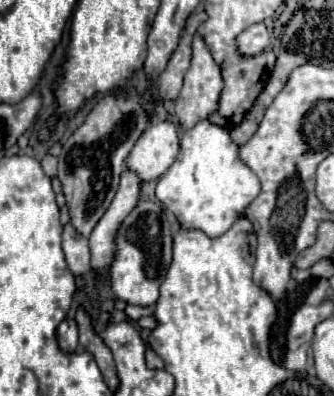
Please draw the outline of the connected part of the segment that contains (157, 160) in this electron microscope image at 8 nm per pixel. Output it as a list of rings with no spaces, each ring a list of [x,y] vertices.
[[[172,121],[150,123],[126,159],[126,167],[148,183],[158,179],[176,159],[180,139]]]

